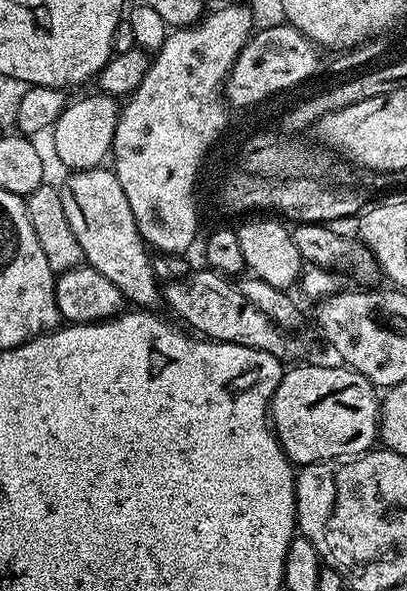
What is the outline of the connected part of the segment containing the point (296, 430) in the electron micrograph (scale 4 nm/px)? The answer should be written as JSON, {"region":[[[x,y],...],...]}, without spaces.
{"region":[[[298,363],[296,366],[293,366],[293,367],[298,366],[298,368],[293,368],[290,370],[290,372],[288,369],[288,371],[286,371],[284,375],[282,375],[281,381],[279,382],[279,386],[277,387],[277,389],[275,390],[275,394],[273,395],[273,397],[271,397],[269,401],[269,418],[273,425],[274,432],[277,433],[277,440],[281,444],[281,449],[285,451],[285,453],[287,454],[287,458],[289,460],[292,460],[294,465],[304,466],[306,464],[318,464],[319,462],[323,462],[324,460],[343,460],[343,459],[352,458],[355,456],[362,456],[364,452],[370,451],[370,449],[372,449],[374,445],[378,443],[378,440],[379,440],[379,425],[381,422],[381,406],[379,403],[378,389],[374,388],[373,384],[367,378],[363,378],[363,374],[359,374],[355,369],[350,368],[348,366],[336,366],[337,368],[332,368],[332,366],[329,364],[301,364],[301,365],[300,364],[301,363]]]}

